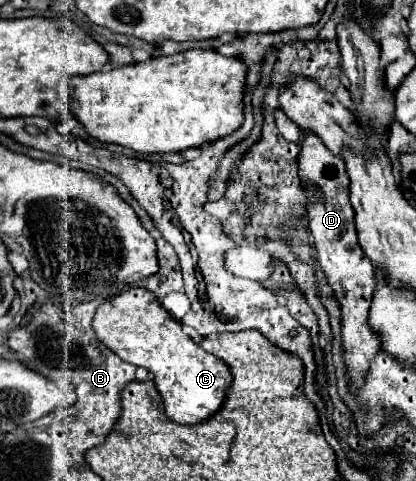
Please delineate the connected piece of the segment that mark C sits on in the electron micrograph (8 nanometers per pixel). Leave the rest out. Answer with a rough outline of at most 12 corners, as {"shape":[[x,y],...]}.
{"shape":[[134,287],[92,329],[154,375],[170,421],[194,425],[232,383],[158,303]]}

